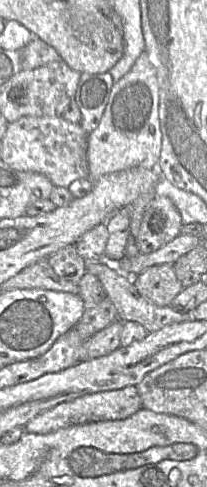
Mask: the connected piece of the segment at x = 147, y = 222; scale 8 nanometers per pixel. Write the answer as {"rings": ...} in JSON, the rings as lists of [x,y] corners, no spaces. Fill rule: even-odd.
{"rings":[[[155,196],[144,211],[139,234],[141,254],[154,252],[180,235],[183,226],[180,212],[165,196]]]}

